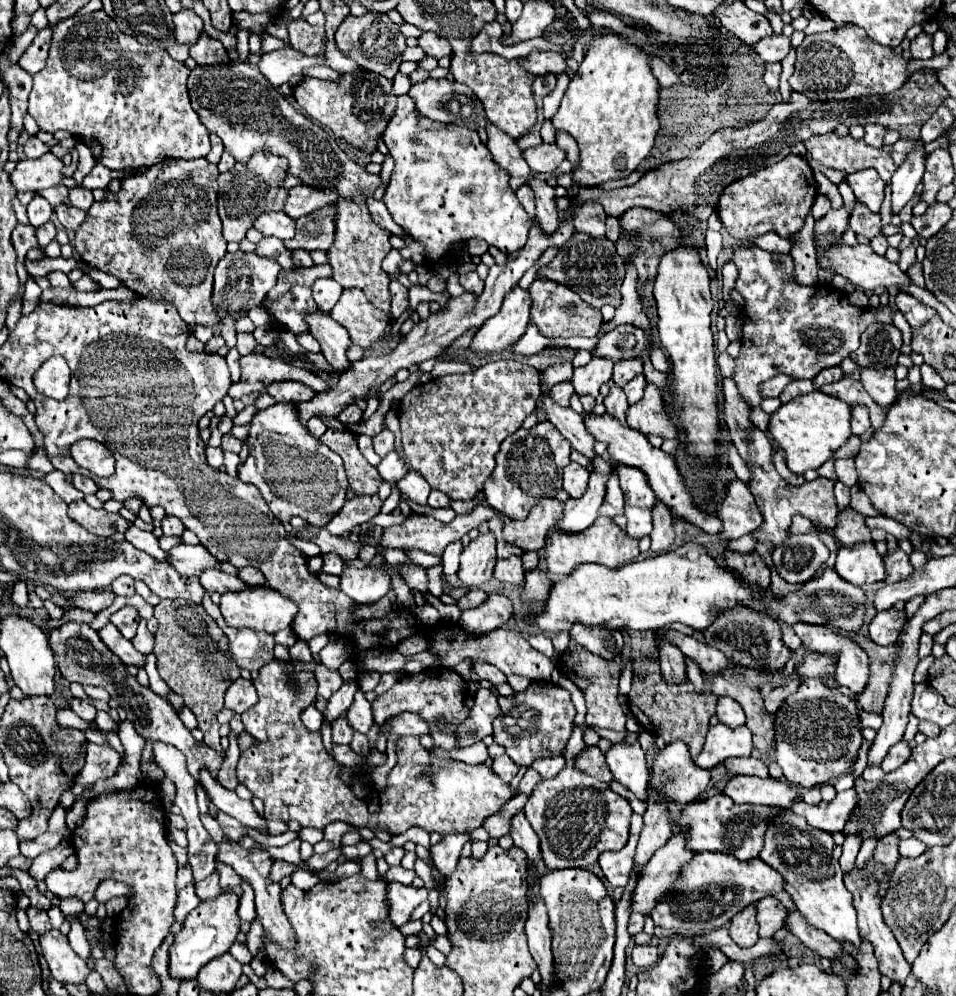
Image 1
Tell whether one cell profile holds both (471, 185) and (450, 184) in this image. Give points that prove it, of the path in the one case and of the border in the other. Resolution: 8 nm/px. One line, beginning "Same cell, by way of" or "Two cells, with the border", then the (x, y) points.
Same cell, by way of (461, 181)

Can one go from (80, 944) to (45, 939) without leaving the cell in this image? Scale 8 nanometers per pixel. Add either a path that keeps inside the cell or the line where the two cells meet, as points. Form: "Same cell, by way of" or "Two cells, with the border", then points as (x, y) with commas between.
Two cells, with the border (67, 936), (70, 945), (72, 946), (72, 949), (86, 962)

